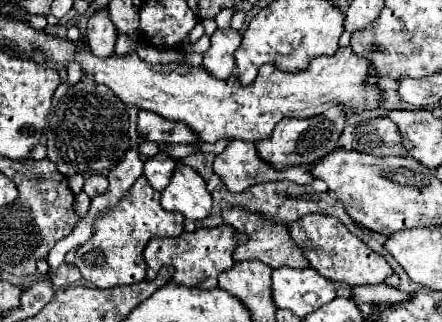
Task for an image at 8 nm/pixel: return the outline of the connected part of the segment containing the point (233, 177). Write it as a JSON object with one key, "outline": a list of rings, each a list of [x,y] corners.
{"outline":[[[231,140],[229,146],[221,154],[215,156],[213,170],[215,170],[215,174],[221,176],[223,184],[231,192],[243,192],[245,188],[249,188],[257,182],[277,182],[277,180],[289,180],[289,182],[297,182],[297,184],[313,182],[313,176],[307,172],[307,166],[289,166],[289,170],[273,170],[273,166],[269,166],[267,162],[261,162],[261,158],[257,158],[255,144],[245,142],[245,140]]]}

